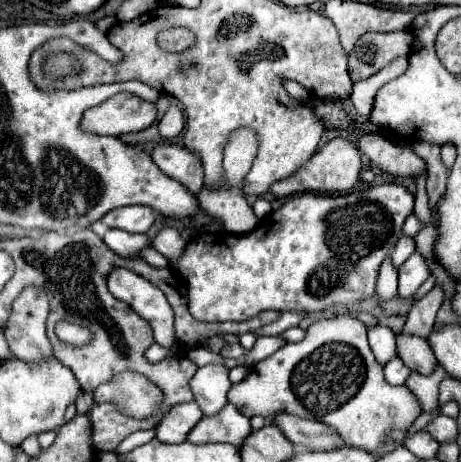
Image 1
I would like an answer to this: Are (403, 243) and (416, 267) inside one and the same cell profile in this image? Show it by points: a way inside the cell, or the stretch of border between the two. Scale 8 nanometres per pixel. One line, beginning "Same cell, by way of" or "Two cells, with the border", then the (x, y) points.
Two cells, with the border (397, 269), (415, 251)

